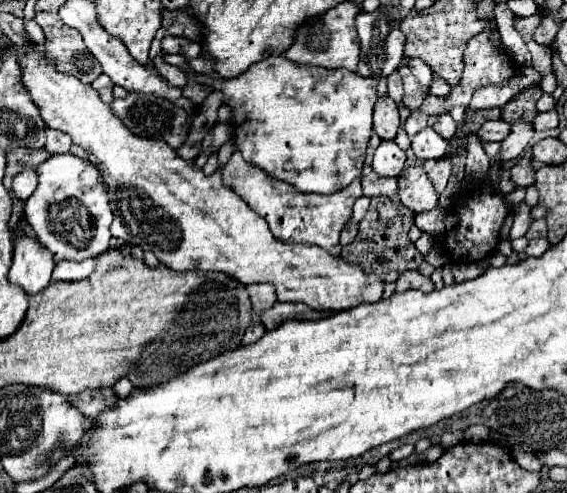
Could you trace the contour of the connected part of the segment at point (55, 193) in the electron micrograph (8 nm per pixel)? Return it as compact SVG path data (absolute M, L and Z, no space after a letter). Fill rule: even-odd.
M65 153L65 155L51 155L49 159L45 159L37 167L37 173L39 173L39 185L33 191L33 195L25 201L25 217L27 217L29 225L33 227L39 243L45 245L53 253L53 259L55 261L59 261L59 259L83 261L83 259L97 257L99 253L107 251L109 249L109 239L111 239L109 225L113 221L113 211L111 211L111 205L109 205L107 189L103 185L103 179L101 179L99 171L95 169L95 165L91 161L85 161L85 159L79 159L75 155ZM65 199L77 199L81 205L89 207L89 215L95 221L95 239L91 239L89 245L83 247L83 249L75 249L71 243L67 243L63 239L63 235L55 233L51 223L49 223L49 207L55 205L55 203L61 203Z

